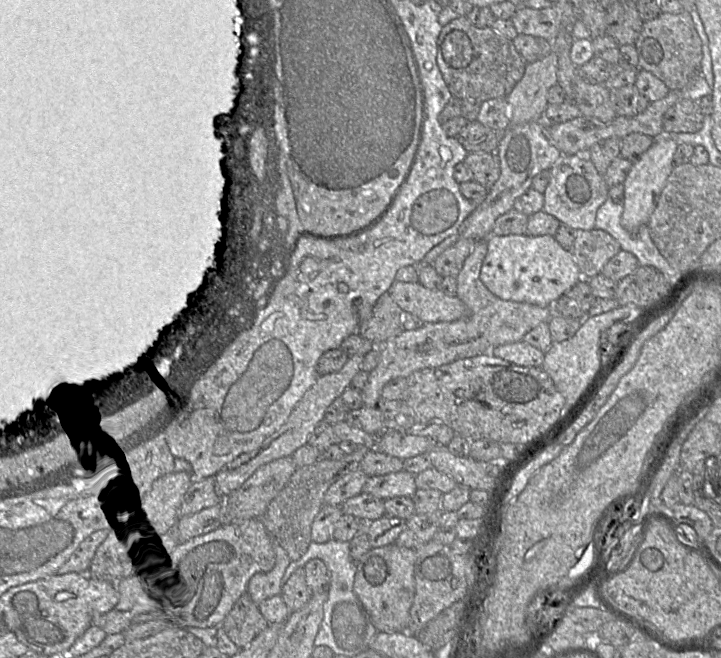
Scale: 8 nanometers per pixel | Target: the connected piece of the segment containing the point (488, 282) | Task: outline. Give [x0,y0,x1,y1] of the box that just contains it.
[480,235,581,314]

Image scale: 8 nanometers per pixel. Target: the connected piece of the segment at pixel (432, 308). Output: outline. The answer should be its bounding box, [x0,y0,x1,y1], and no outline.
[389,281,469,323]

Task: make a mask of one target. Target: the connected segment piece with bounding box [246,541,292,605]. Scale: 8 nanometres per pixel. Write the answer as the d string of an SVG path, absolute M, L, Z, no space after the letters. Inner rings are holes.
M275 541L275 565L269 572L257 573L249 580L246 593L259 605L262 601L281 594L281 581L292 562L287 552Z

